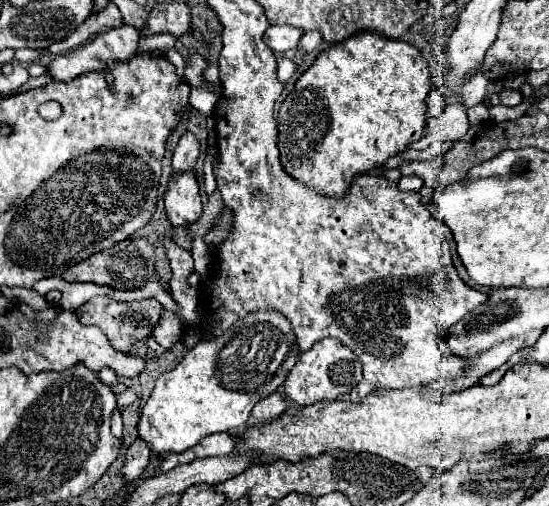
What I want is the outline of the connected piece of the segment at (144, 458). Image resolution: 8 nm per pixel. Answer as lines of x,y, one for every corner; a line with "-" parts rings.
135,440
135,442
129,446
129,450
127,450
127,454
125,454
125,464
123,464
123,468
121,468
127,482
133,482
133,480
137,480
137,478
143,474
145,466
149,464
149,456
151,456
151,450
149,450
147,442

